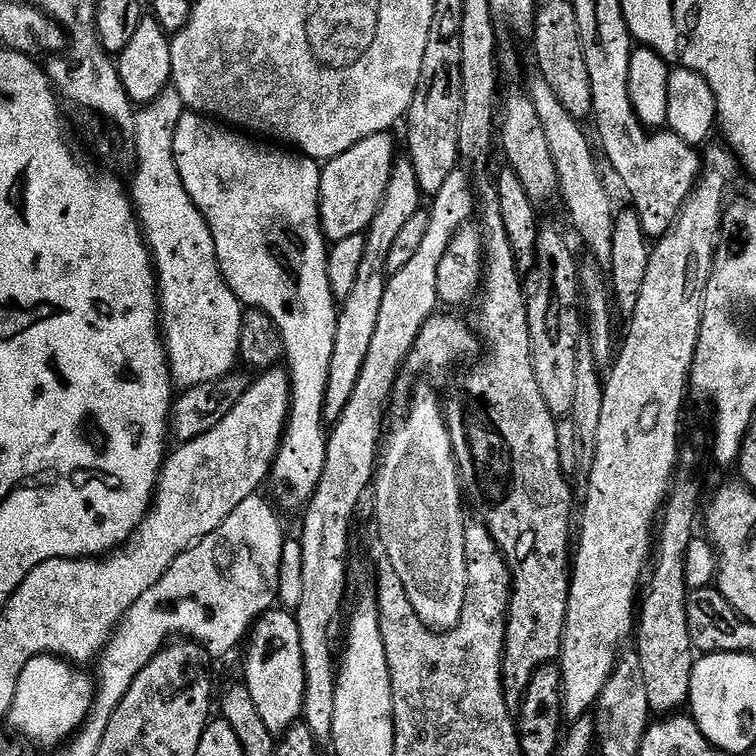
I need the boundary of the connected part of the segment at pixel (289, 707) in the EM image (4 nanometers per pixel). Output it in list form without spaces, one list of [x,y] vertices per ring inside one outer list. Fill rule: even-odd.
[[[269,610],[256,621],[247,645],[248,657],[244,660],[243,683],[247,684],[254,698],[254,707],[262,722],[270,730],[283,734],[291,724],[297,723],[304,715],[306,694],[306,670],[302,666],[302,638],[298,634],[298,622],[288,610]]]

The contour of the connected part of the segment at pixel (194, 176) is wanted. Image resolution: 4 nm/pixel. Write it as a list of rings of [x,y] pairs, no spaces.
[[[185,110],[174,134],[174,158],[178,174],[182,174],[182,186],[186,186],[186,194],[190,194],[202,218],[206,218],[210,234],[214,234],[214,250],[218,254],[222,278],[226,278],[230,290],[241,305],[266,313],[282,334],[286,371],[292,382],[292,405],[288,411],[288,425],[284,428],[280,449],[272,464],[271,499],[281,509],[284,507],[288,512],[299,513],[314,498],[318,480],[322,478],[326,466],[329,429],[324,419],[324,403],[330,382],[330,362],[334,358],[334,334],[338,315],[338,301],[332,295],[328,277],[329,245],[320,225],[322,168],[317,161],[306,155],[293,154],[267,143],[255,144],[247,138],[252,139],[231,127],[221,126],[198,112]]]

